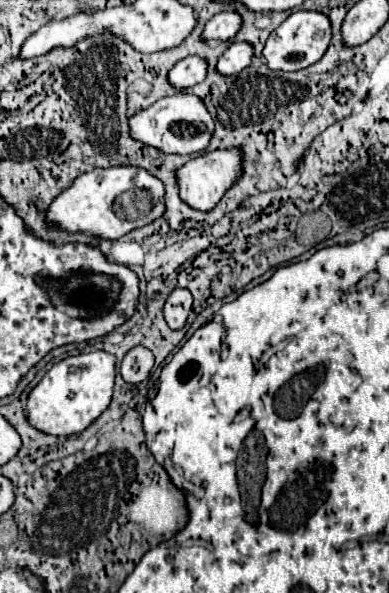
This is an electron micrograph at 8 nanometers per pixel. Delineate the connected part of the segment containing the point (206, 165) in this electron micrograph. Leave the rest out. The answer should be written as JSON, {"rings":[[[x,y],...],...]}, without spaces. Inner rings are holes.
{"rings":[[[218,149],[218,151],[208,151],[202,153],[198,157],[192,157],[190,161],[186,161],[186,165],[182,165],[182,169],[178,169],[178,189],[180,189],[180,197],[182,201],[198,211],[210,211],[214,209],[214,205],[222,199],[222,195],[238,181],[242,169],[242,155],[238,149]]]}

